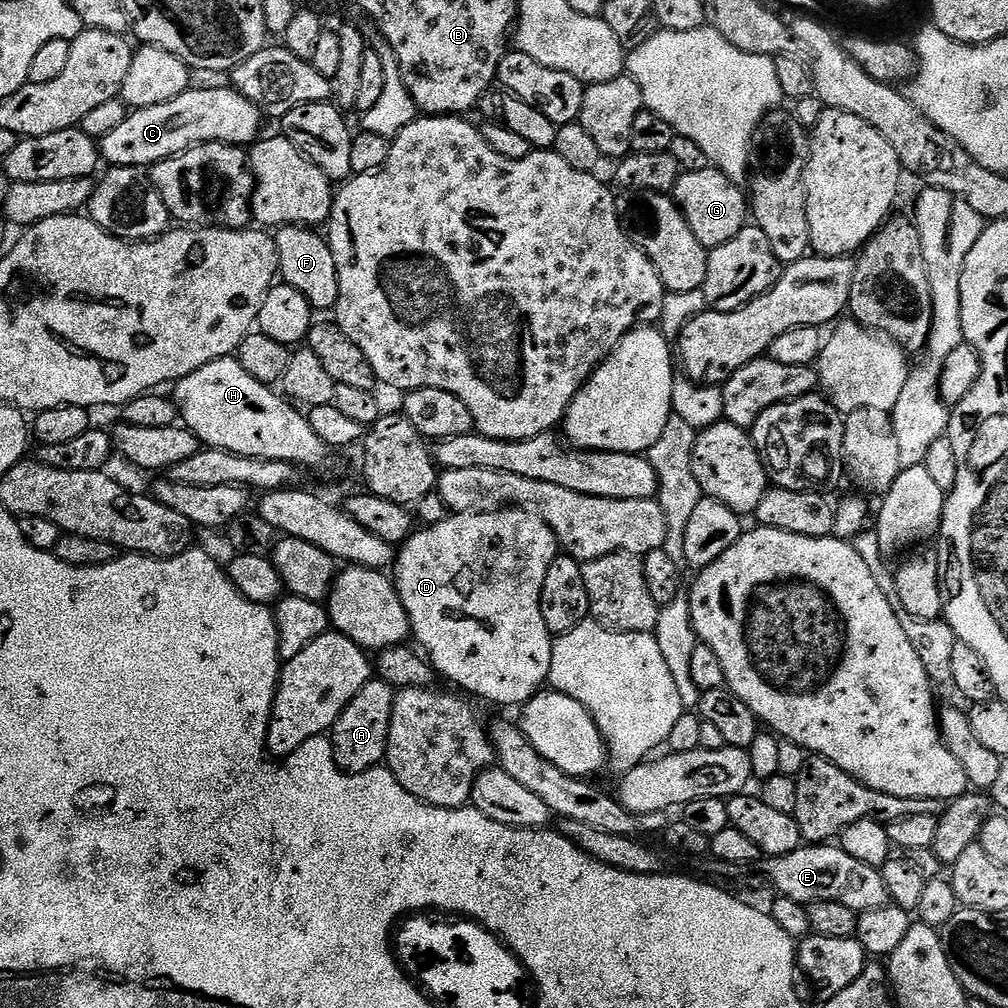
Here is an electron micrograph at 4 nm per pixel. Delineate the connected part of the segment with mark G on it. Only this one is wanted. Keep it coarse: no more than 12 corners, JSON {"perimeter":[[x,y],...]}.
{"perimeter":[[717,168],[681,171],[670,195],[711,250],[749,223],[745,189]]}

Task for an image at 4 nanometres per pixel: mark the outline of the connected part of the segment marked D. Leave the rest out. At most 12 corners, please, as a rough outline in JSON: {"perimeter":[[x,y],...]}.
{"perimeter":[[535,511],[448,515],[399,545],[423,655],[523,706],[558,555]]}

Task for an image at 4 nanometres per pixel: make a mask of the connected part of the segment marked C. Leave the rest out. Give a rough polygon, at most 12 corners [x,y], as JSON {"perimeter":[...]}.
{"perimeter":[[231,86],[189,87],[129,111],[98,141],[143,168],[196,144],[248,146],[260,107]]}

